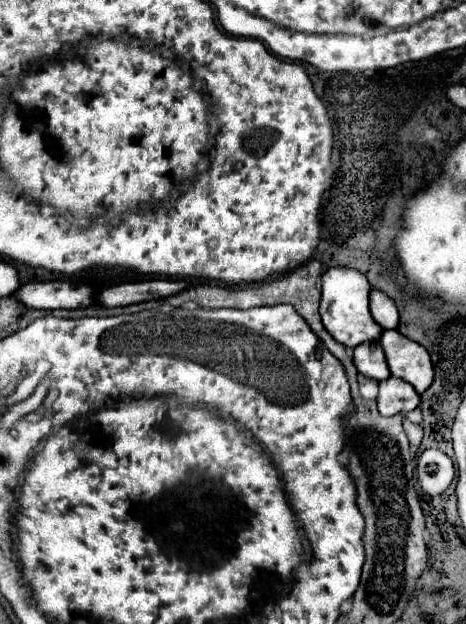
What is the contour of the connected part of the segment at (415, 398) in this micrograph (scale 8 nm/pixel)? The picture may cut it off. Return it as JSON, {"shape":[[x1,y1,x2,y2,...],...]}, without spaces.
{"shape":[[395,376,379,382,379,396,377,396,379,412,383,416,407,414,419,406,419,394,415,388]]}

